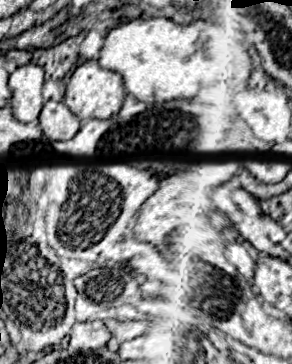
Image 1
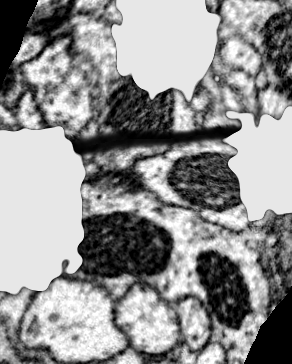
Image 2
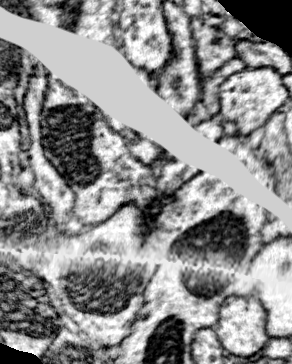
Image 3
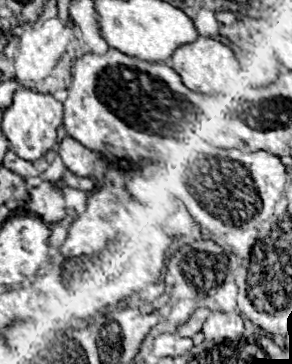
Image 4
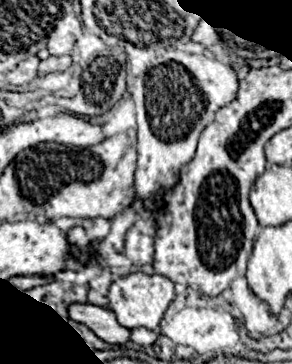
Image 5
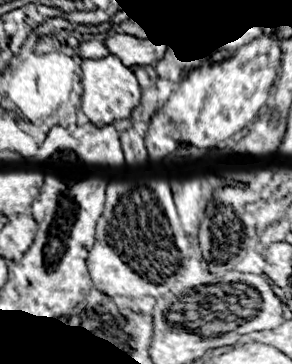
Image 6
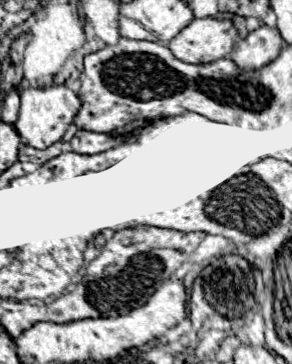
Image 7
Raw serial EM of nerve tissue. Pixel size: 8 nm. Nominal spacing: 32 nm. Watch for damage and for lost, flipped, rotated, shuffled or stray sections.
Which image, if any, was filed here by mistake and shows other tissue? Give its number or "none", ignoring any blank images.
none

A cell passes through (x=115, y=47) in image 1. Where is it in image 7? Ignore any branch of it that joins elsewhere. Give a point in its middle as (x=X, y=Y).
(x=158, y=20)

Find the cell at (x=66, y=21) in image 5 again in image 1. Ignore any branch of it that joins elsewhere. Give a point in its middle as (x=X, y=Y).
(x=83, y=337)

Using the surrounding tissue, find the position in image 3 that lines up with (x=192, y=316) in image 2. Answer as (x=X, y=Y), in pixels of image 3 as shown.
(x=205, y=343)

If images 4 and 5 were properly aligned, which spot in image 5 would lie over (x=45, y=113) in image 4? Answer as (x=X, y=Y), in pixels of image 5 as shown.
(x=155, y=294)

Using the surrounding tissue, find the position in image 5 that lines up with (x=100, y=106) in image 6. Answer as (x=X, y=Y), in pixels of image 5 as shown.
(x=157, y=288)

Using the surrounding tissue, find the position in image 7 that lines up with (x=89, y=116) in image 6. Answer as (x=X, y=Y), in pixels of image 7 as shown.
(x=70, y=93)

